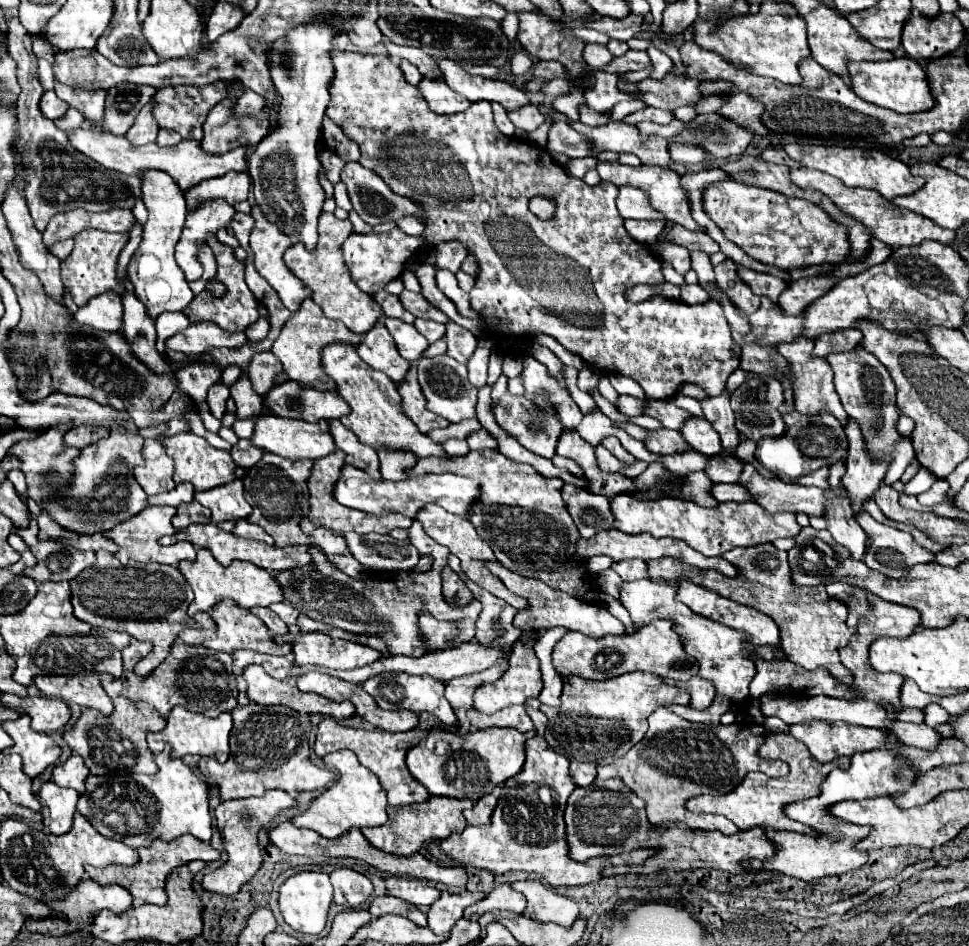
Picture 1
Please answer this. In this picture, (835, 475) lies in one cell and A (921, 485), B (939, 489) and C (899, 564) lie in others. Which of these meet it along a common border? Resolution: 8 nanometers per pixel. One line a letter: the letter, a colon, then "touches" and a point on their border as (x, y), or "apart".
A: apart
B: apart
C: touches (860, 526)

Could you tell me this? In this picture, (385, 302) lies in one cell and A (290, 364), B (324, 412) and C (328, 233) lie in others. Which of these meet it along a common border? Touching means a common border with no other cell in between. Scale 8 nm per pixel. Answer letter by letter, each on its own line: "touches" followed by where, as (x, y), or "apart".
A: apart
B: apart
C: touches (378, 305)

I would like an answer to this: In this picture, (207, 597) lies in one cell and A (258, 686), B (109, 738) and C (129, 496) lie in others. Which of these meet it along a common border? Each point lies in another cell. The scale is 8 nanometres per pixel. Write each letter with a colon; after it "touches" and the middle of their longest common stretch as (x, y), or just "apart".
A: apart
B: apart
C: apart

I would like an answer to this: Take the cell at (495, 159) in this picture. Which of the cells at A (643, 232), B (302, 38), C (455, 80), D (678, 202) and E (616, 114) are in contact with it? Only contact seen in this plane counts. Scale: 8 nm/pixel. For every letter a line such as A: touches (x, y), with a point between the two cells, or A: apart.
A: touches (632, 236)
B: touches (330, 82)
C: touches (482, 99)
D: touches (611, 182)
E: apart

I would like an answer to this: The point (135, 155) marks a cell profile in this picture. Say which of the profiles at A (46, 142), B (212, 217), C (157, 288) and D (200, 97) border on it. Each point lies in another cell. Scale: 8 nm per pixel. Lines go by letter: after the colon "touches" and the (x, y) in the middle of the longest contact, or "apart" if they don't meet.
A: touches (97, 161)
B: apart
C: touches (168, 175)
D: touches (191, 139)

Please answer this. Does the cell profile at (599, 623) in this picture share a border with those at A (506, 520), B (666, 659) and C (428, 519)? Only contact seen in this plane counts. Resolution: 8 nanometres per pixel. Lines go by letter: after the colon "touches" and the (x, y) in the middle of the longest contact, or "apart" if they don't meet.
A: touches (539, 580)
B: touches (595, 637)
C: touches (505, 585)

